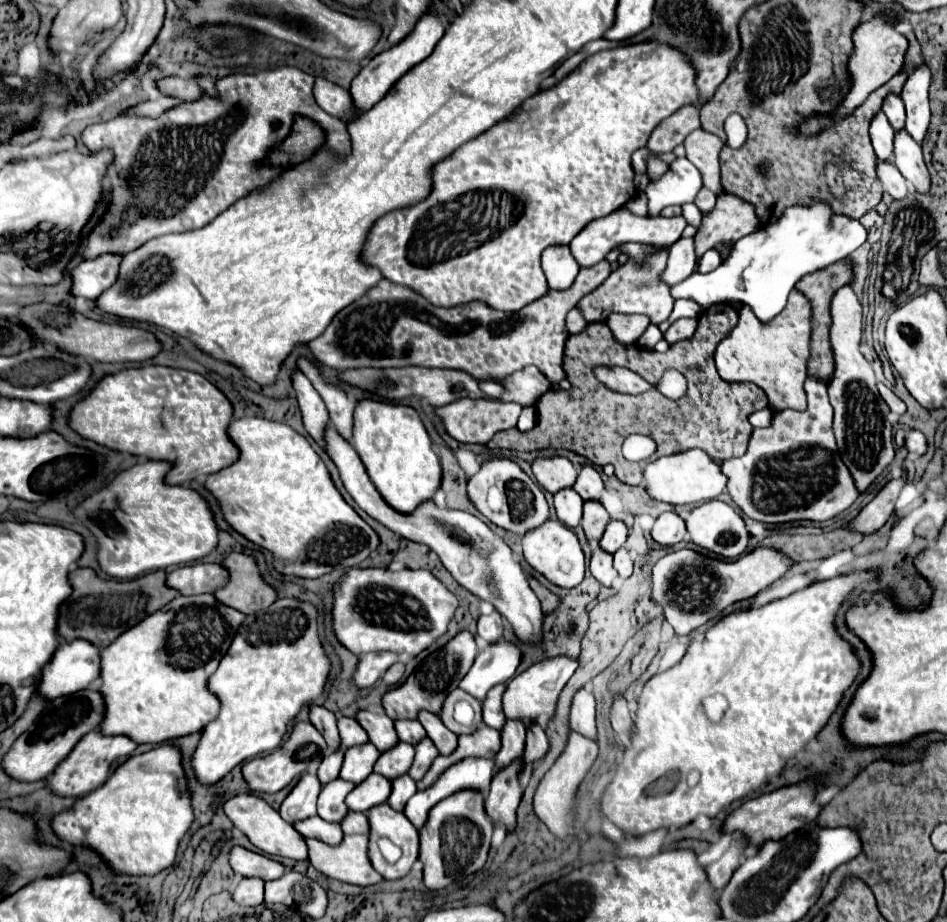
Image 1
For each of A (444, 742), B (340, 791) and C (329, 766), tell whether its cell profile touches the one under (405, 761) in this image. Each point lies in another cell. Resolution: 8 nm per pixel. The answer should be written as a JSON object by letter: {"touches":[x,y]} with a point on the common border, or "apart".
{"A":"apart","B":"apart","C":"apart"}

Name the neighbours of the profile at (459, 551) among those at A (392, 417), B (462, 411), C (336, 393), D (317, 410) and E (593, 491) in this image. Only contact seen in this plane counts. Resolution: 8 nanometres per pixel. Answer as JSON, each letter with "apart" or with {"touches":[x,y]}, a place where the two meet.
{"A":{"touches":[377,489]},"B":"apart","C":{"touches":[340,434]},"D":{"touches":[325,439]},"E":"apart"}

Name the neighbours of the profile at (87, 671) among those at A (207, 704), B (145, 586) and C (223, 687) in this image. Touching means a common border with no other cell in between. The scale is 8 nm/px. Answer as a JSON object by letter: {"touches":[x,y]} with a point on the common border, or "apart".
{"A":{"touches":[98,665]},"B":{"touches":[81,639]},"C":"apart"}

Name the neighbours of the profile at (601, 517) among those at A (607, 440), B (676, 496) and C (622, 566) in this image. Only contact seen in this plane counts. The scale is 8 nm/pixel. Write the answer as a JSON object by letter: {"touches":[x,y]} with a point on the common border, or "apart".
{"A":"apart","B":"apart","C":"apart"}

